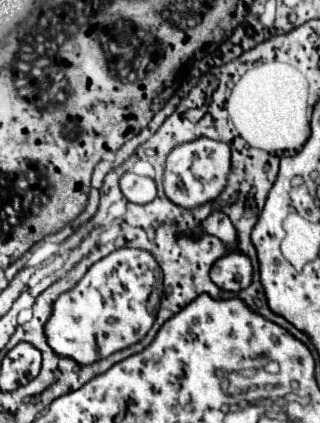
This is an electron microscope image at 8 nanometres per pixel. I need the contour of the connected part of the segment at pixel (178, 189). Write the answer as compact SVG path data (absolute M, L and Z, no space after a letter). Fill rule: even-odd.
M207 137L177 145L169 157L163 177L165 195L183 209L193 209L205 203L211 203L227 185L227 175L231 169L231 149L223 141L213 141Z

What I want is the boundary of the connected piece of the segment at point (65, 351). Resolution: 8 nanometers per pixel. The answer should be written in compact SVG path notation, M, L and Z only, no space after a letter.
M121 247L93 263L73 289L55 299L49 323L45 323L49 347L81 365L101 361L147 335L155 323L161 295L161 269L155 257L143 249Z

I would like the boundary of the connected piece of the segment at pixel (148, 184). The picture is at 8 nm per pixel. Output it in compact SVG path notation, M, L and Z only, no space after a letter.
M125 173L121 177L121 191L131 203L147 203L149 189L155 189L155 181L149 177L139 177L135 173Z

